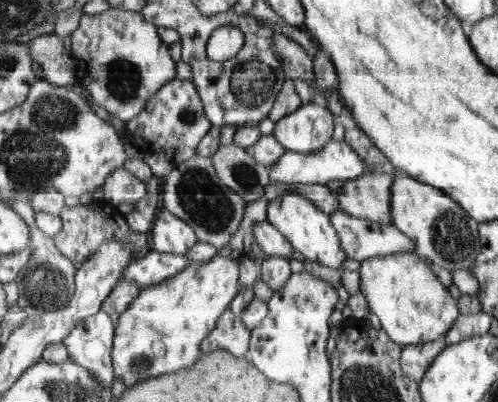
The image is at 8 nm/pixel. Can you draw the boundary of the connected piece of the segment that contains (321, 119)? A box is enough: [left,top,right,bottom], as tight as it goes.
[275,101,335,152]

